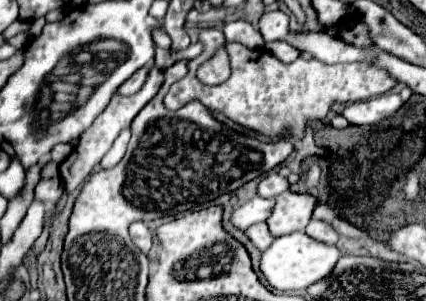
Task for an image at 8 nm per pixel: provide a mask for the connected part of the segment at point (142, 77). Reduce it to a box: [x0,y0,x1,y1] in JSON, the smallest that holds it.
[118,65,150,95]

